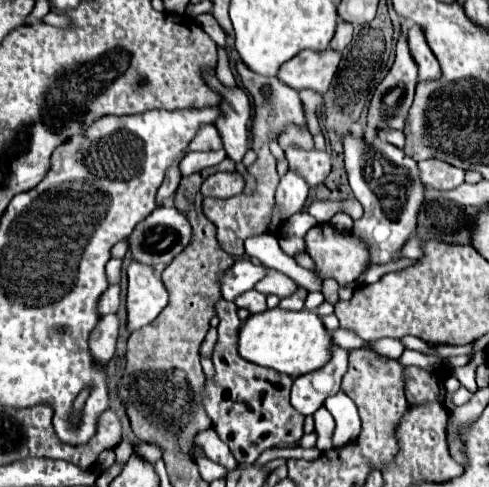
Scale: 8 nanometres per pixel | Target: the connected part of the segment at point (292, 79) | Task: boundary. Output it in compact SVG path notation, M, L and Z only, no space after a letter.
M330 48L324 52L300 52L280 66L278 78L294 90L308 88L318 94L326 94L338 70L340 58L342 54L332 52Z

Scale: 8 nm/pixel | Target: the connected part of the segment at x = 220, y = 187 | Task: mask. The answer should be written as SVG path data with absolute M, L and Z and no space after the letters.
M216 172L204 180L202 192L204 196L232 198L236 194L242 194L244 186L246 186L246 180L240 172Z

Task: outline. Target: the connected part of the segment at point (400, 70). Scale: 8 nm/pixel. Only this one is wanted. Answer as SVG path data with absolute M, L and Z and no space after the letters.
M404 34L402 38L398 40L398 46L396 46L396 60L394 60L394 66L390 68L390 72L386 74L386 78L378 84L374 96L372 96L372 102L370 102L370 112L368 112L368 128L372 132L382 132L382 130L404 130L404 124L406 124L406 118L408 118L408 110L412 106L412 100L414 100L414 88L416 88L416 82L418 82L418 72L416 72L416 62L412 60L410 52L408 52L408 44L404 40Z

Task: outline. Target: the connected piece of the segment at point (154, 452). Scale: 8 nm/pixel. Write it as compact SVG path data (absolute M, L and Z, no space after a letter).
M134 444L132 450L134 450L136 456L146 460L148 464L154 464L156 460L160 460L160 448L156 448L152 444Z

